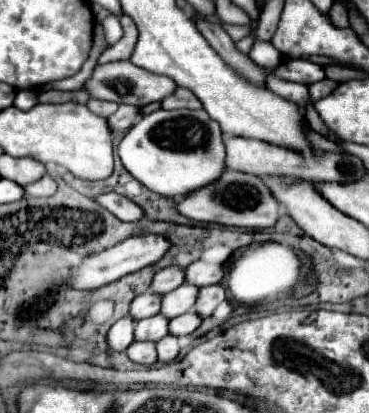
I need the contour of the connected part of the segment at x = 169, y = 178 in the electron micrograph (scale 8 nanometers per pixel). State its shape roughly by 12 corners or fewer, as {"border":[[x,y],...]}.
{"border":[[159,109],[119,141],[139,183],[171,199],[225,171],[219,123]]}

